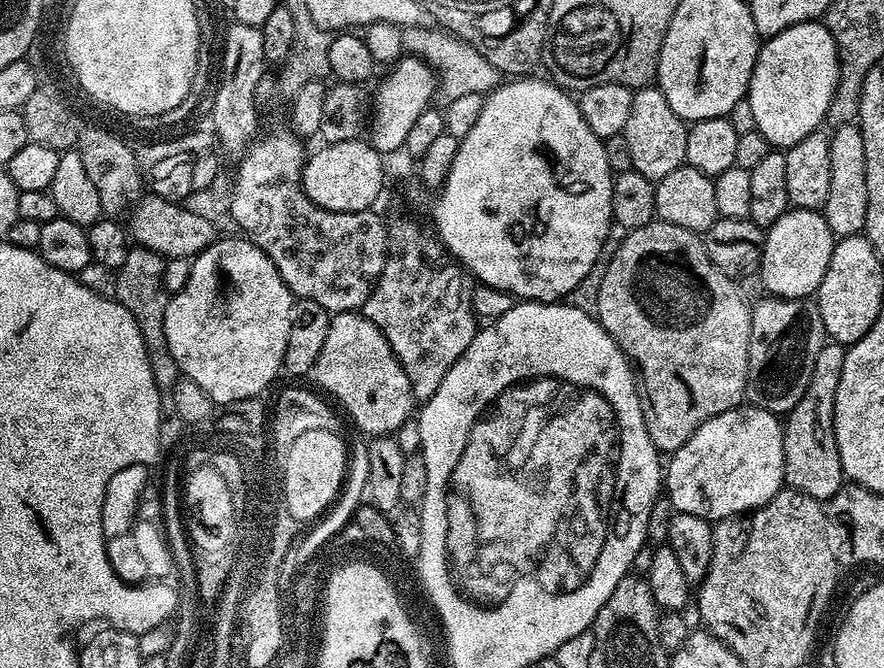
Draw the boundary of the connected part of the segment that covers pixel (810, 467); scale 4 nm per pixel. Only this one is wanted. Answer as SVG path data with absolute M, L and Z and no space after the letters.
M826 342L822 350L818 350L810 382L806 382L806 394L798 398L798 406L787 413L782 424L784 479L787 487L797 488L802 494L810 494L810 498L821 502L827 502L831 496L838 494L838 490L846 483L834 430L834 402L838 394L838 382L842 382L845 351L845 345L835 342Z

